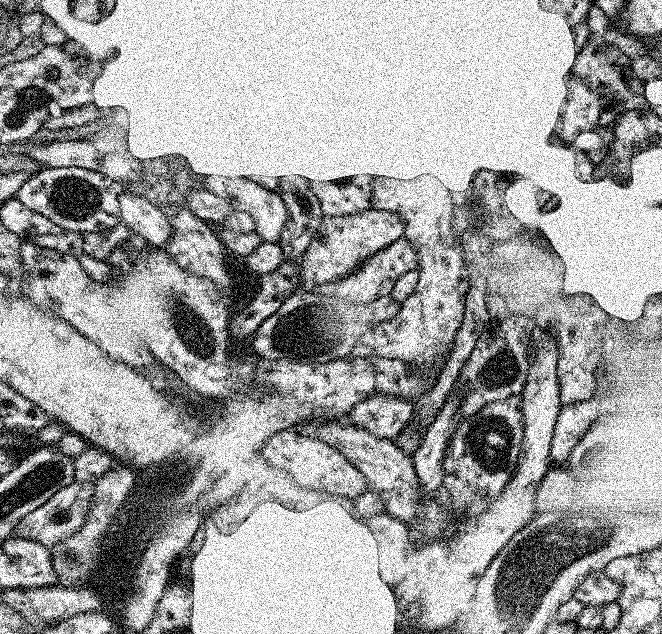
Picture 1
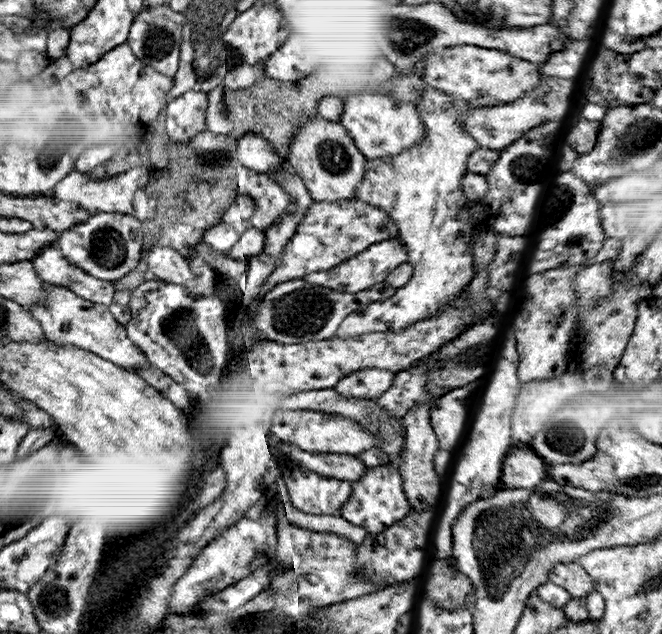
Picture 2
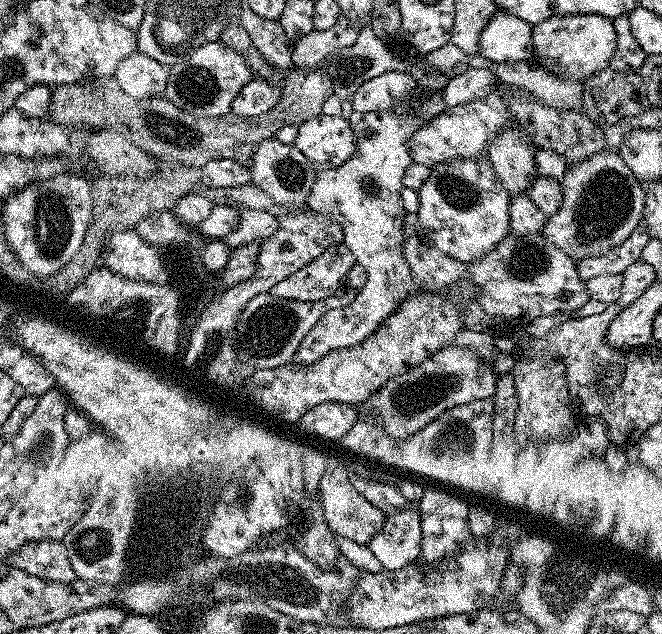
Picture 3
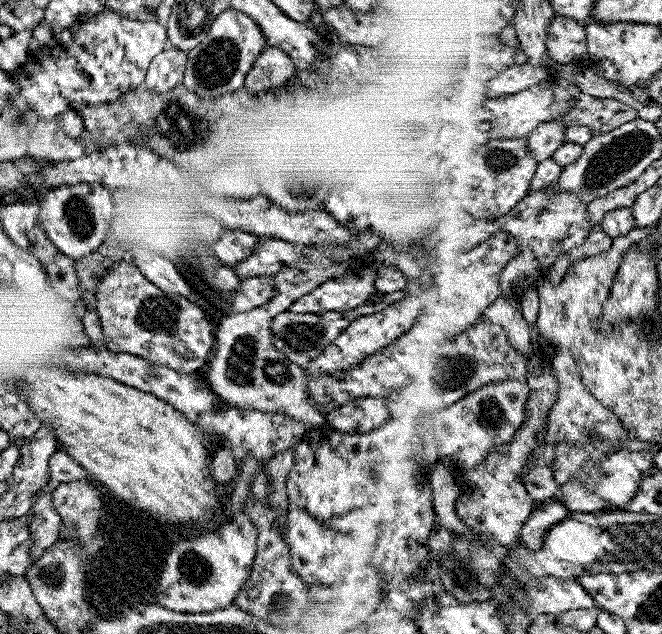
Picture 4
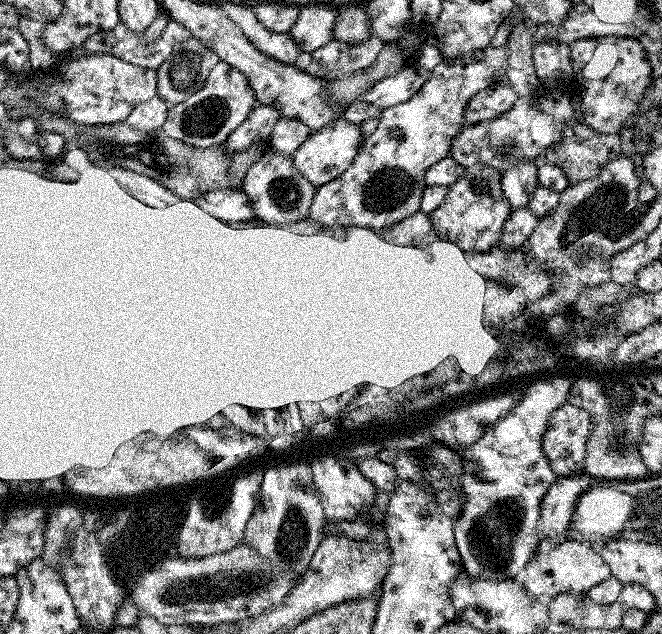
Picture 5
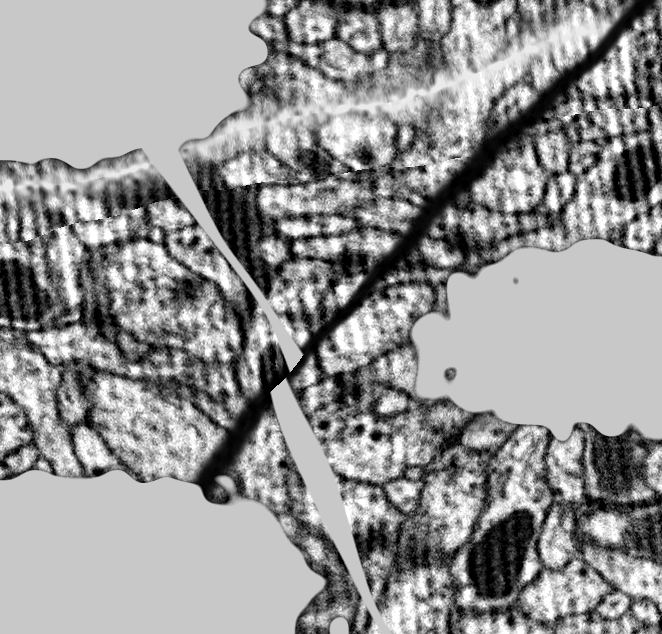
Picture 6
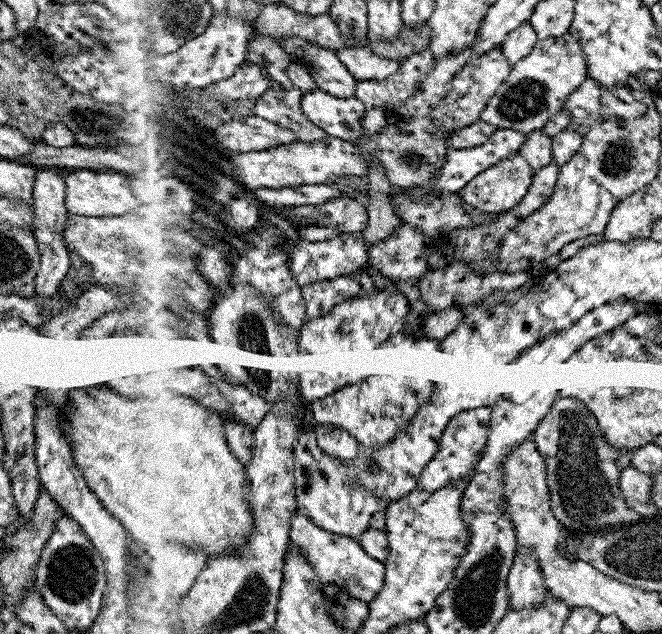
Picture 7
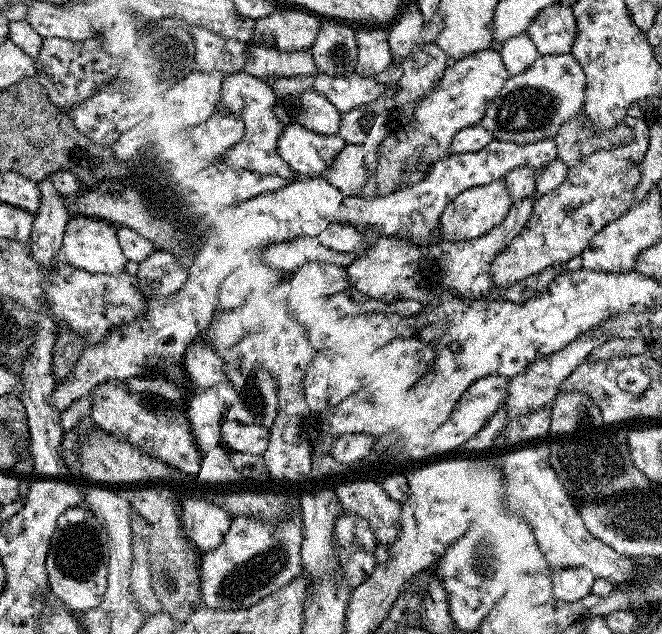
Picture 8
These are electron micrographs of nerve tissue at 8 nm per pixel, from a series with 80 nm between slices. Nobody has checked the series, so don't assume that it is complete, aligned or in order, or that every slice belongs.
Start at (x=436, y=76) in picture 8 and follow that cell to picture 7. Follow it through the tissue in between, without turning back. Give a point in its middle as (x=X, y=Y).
(x=378, y=95)

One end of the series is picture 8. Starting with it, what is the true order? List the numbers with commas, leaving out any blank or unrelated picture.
8, 7, 6, 5, 4, 3, 2, 1

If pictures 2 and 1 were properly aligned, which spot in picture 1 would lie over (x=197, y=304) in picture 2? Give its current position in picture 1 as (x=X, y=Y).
(x=193, y=277)

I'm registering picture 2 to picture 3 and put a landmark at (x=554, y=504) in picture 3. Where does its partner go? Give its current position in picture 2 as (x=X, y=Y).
(x=534, y=438)

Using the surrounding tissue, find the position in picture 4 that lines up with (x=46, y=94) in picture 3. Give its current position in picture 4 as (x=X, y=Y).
(x=83, y=113)

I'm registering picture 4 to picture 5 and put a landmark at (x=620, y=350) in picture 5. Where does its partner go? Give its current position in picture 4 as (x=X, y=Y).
(x=581, y=331)

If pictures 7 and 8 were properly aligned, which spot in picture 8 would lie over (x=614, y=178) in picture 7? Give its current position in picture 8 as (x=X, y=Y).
(x=598, y=206)

